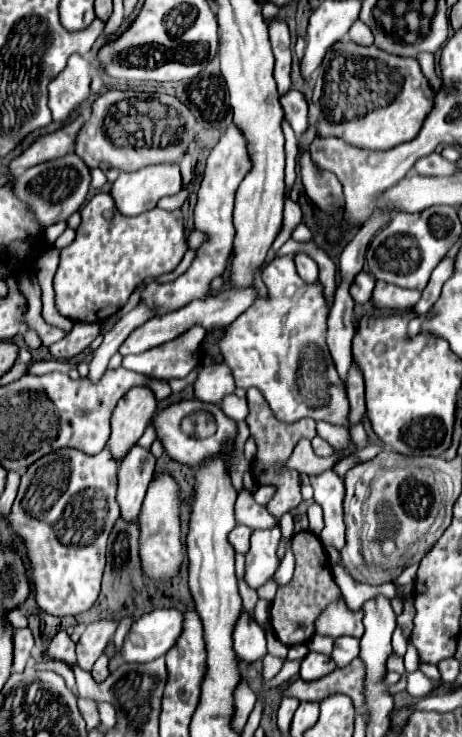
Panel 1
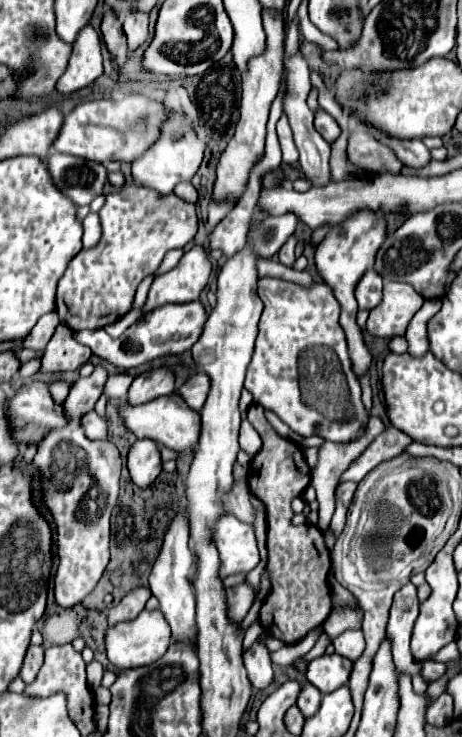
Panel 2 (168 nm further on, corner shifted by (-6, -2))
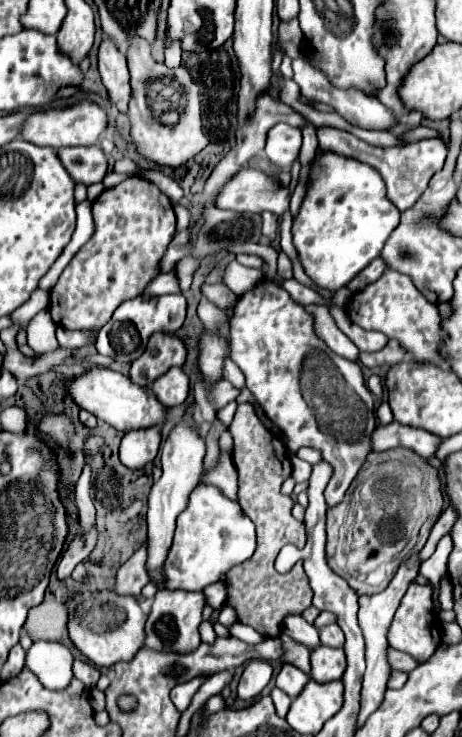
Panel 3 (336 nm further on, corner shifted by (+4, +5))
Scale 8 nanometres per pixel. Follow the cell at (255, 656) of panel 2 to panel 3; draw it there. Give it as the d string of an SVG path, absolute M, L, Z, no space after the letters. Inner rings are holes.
M248 662L240 684L238 684L238 696L244 700L250 700L262 692L262 688L272 678L272 666L268 662Z

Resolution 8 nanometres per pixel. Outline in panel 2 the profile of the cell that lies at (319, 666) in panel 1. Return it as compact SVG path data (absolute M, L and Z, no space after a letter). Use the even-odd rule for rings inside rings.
M322 655L314 661L310 661L308 671L306 671L306 679L320 689L320 693L332 693L338 687L346 685L350 673L352 673L352 665L350 659L342 657L342 655Z

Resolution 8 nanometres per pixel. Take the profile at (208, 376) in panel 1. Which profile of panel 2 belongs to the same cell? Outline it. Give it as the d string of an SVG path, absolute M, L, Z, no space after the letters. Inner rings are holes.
M196 373L194 377L190 377L180 389L180 397L186 401L186 405L194 411L200 411L204 401L206 401L206 393L210 391L210 379L204 377L204 373Z

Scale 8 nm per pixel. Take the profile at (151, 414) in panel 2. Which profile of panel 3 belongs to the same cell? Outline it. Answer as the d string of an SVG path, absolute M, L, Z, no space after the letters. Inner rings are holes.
M92 368L84 376L76 376L74 380L68 382L68 392L74 398L74 402L94 414L96 418L108 422L120 432L130 432L136 428L152 428L152 426L162 426L166 422L168 408L160 406L156 402L156 396L148 386L134 386L128 376L120 372L112 372L106 368Z

